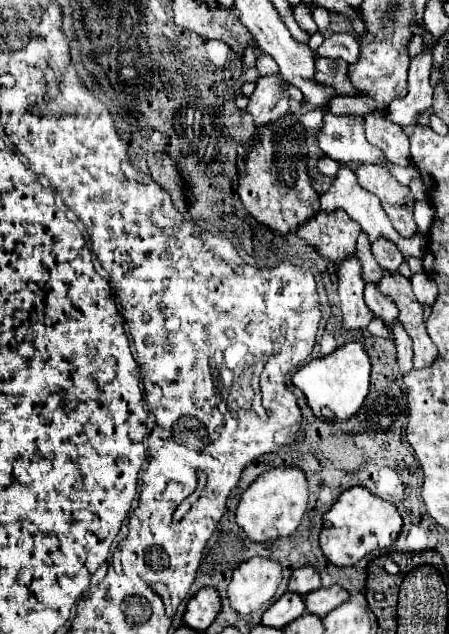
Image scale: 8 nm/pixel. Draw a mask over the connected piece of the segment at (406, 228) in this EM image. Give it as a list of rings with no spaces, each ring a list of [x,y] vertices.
[[[361,165],[355,171],[359,185],[367,191],[375,193],[381,199],[385,213],[389,215],[393,227],[403,235],[409,237],[417,231],[413,221],[413,203],[415,197],[411,195],[409,187],[401,185],[387,169],[381,165]]]

